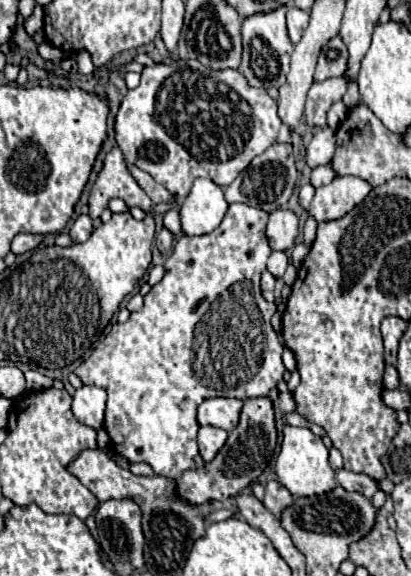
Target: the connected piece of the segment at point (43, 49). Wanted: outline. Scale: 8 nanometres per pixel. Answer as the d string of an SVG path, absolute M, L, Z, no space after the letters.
M45 41L44 43L37 45L38 52L42 58L50 61L61 61L63 59L62 50L54 47L50 42Z

